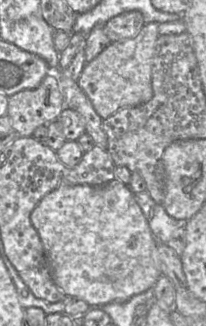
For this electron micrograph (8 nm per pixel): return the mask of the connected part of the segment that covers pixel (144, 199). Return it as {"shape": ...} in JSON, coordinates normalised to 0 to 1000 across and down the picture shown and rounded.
{"shape":[[[718,589],[650,592],[650,604],[762,742],[806,748],[830,733],[845,706],[869,693],[898,693],[913,681],[820,663],[791,629],[757,623]]]}

